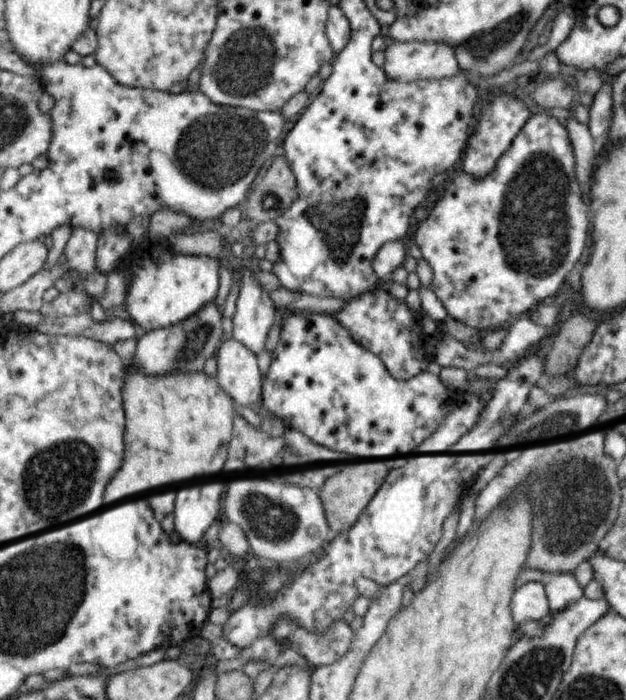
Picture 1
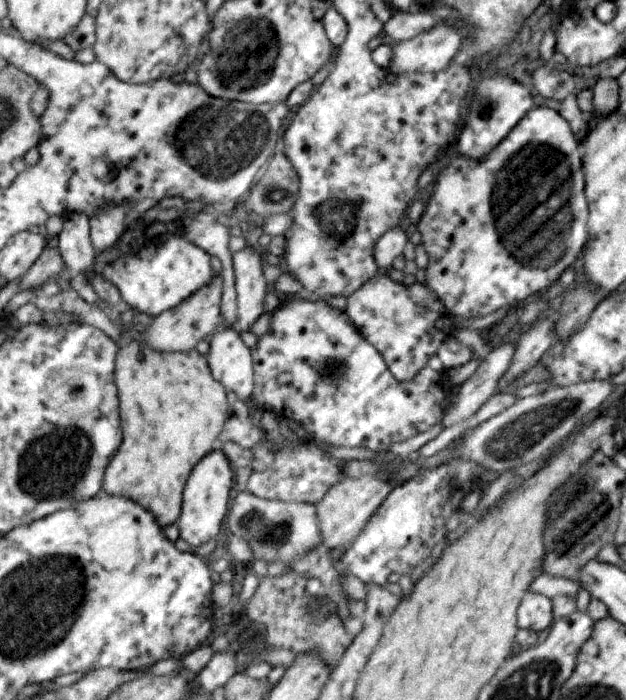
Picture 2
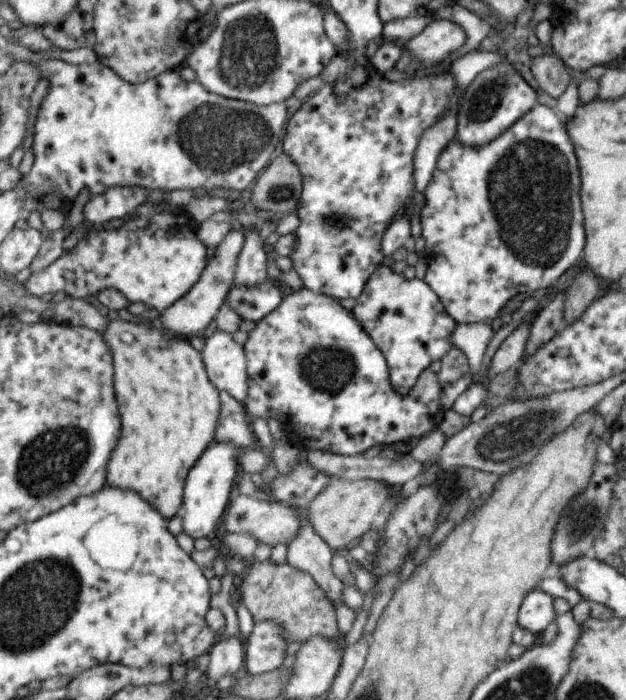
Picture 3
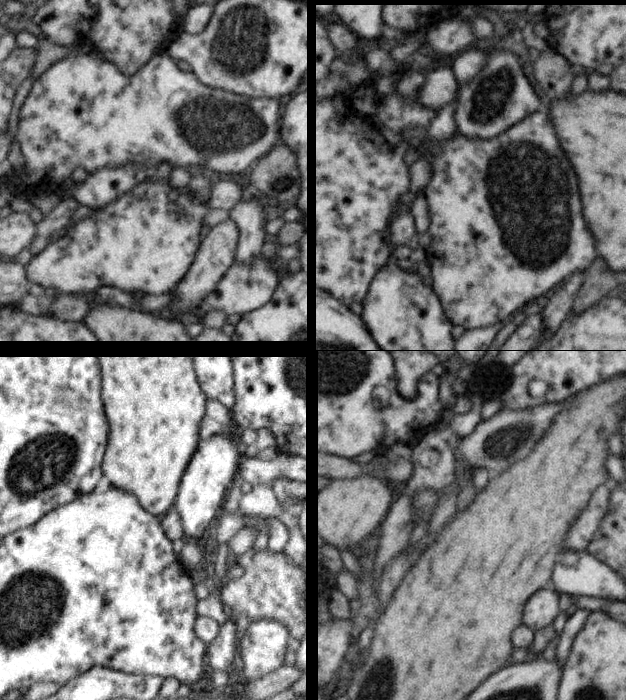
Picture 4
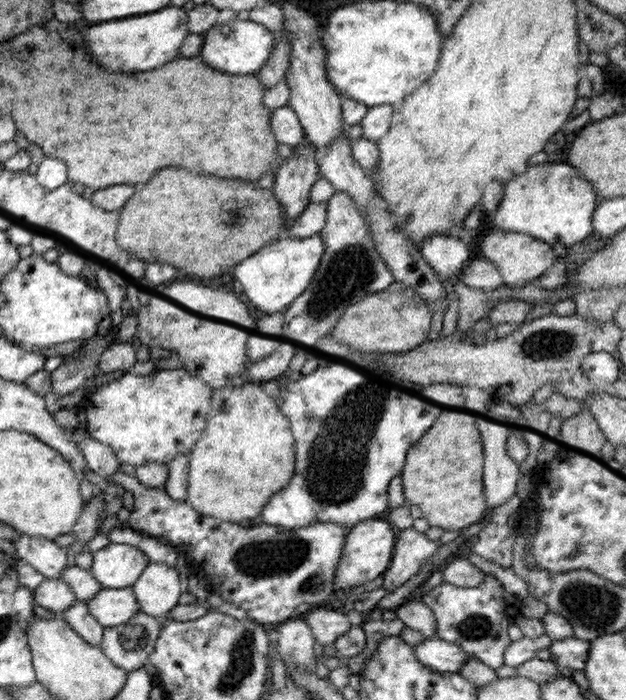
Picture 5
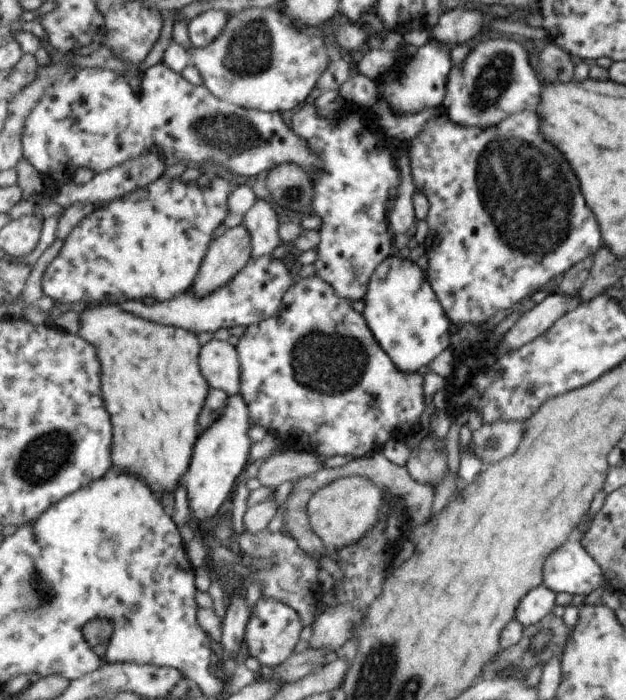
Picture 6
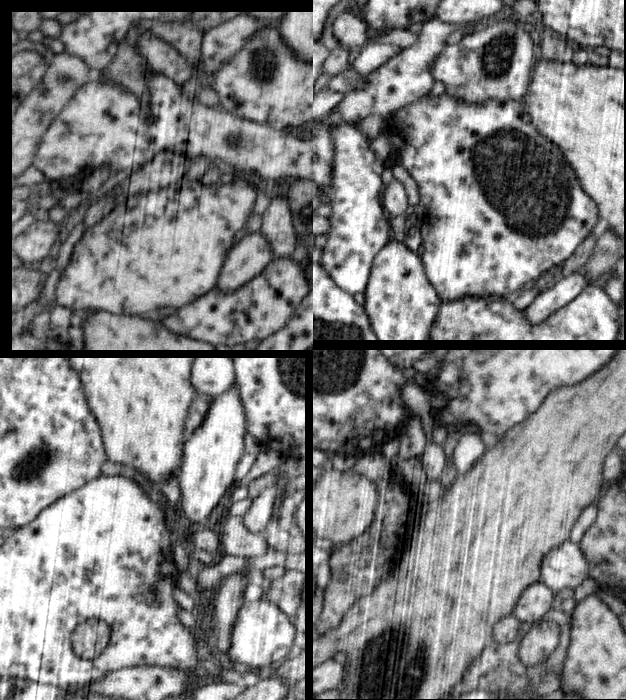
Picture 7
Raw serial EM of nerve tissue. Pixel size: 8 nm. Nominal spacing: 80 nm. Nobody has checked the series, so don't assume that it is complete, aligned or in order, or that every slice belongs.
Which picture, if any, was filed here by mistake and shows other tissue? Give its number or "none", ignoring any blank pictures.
5

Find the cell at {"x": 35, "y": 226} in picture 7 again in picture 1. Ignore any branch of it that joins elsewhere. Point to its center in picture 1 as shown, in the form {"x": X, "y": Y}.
{"x": 25, "y": 261}

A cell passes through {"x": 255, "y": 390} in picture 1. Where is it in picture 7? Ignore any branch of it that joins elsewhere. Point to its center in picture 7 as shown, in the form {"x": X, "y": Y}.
{"x": 215, "y": 374}

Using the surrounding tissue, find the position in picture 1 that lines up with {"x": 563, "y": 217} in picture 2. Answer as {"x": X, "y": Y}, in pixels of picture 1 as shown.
{"x": 565, "y": 225}

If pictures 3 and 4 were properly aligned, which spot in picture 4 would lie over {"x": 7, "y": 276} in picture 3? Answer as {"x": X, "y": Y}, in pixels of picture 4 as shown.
{"x": 1, "y": 267}

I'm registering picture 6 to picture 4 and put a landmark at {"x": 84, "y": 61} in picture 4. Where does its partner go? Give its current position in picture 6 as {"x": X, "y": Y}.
{"x": 90, "y": 70}

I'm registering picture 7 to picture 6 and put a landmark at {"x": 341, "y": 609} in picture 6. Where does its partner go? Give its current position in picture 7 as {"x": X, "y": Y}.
{"x": 340, "y": 607}

